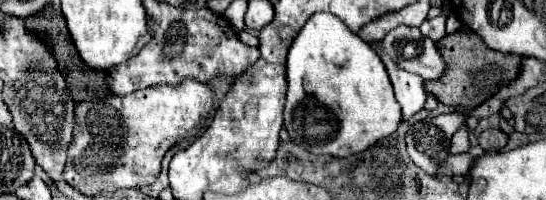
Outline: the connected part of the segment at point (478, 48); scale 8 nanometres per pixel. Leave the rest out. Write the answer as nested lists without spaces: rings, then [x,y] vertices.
[[[459,30],[455,34],[447,34],[437,42],[437,48],[447,62],[447,70],[441,80],[437,82],[425,82],[425,90],[431,92],[439,102],[451,104],[455,108],[467,108],[473,110],[481,106],[487,98],[491,98],[497,90],[509,86],[521,72],[523,56],[515,54],[501,54],[495,50],[489,50],[481,38],[473,32]]]

